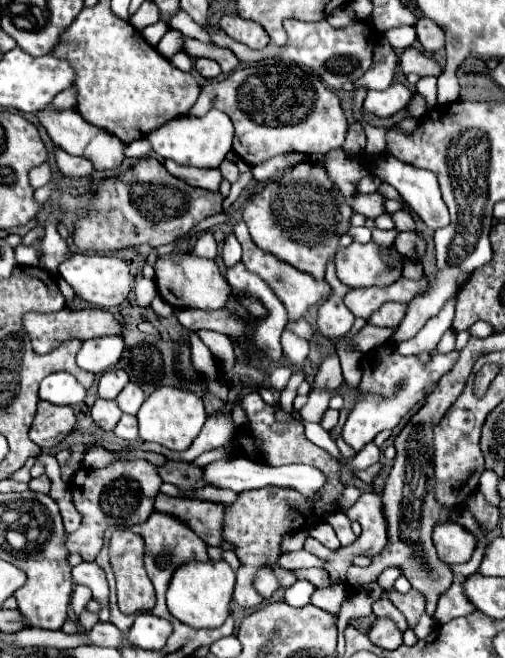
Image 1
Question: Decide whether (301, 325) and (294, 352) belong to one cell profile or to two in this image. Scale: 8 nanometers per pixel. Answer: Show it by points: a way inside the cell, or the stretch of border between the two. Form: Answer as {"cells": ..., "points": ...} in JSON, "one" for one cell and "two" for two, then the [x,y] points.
{"cells":"two","points":[[286,329],[290,330],[293,334],[299,336],[299,338],[304,338],[309,341]]}

